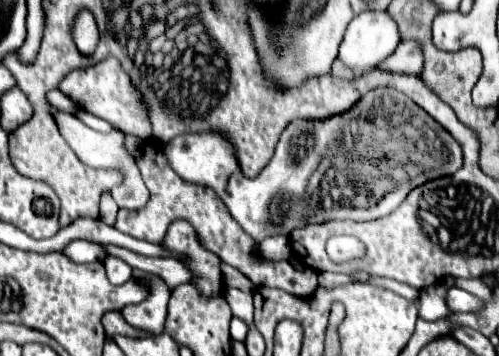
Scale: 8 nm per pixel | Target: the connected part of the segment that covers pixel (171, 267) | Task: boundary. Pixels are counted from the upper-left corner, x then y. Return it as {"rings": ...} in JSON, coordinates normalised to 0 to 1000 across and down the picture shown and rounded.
{"rings":[[[212,691],[216,713],[224,719],[240,719],[244,730],[253,730],[265,753],[285,753],[293,764],[305,764],[313,775],[321,775],[333,803],[341,815],[349,815],[349,803],[361,803],[365,792],[377,792],[377,758],[369,753],[369,742],[361,742],[357,730],[349,725],[297,725],[297,719],[285,719],[285,713],[273,713],[273,708],[261,708],[253,697],[236,697],[236,691]]]}

